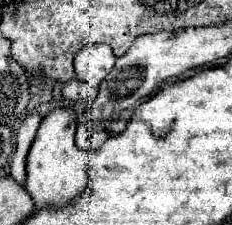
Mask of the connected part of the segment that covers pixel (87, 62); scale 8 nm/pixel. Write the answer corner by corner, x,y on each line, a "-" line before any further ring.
109,44
85,46
75,56
77,78
91,86
99,86
105,80
105,76
113,70
113,66
115,66
115,56
113,56

